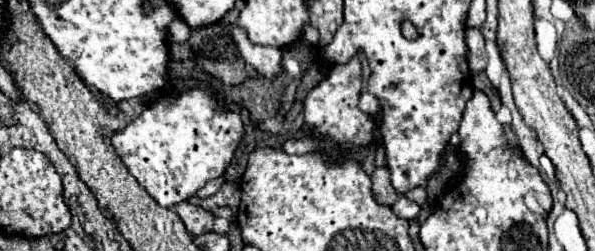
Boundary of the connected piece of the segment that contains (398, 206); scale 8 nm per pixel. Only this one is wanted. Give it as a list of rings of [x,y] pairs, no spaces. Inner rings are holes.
[[[401,197],[401,199],[393,205],[393,211],[395,211],[399,217],[403,217],[403,219],[415,219],[417,213],[419,213],[419,205],[417,205],[415,201],[411,201],[411,199]]]

